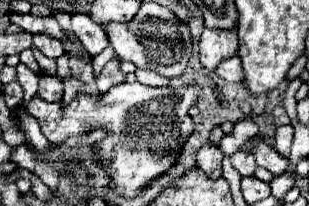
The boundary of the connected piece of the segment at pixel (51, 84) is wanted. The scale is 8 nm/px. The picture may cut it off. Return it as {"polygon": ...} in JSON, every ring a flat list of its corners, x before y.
{"polygon":[[39,75,39,91,37,97,45,99,45,101,61,101,63,97,63,81,57,75]]}

